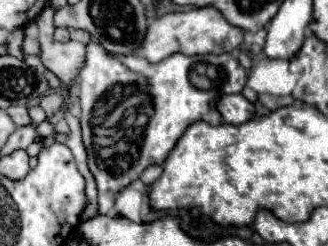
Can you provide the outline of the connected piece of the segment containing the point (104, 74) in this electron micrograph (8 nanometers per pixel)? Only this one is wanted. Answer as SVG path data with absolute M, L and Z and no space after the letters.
M86 43L86 61L80 67L78 83L80 83L80 107L82 107L82 139L88 151L88 165L98 183L98 203L100 213L108 215L114 209L114 199L122 187L138 179L138 175L148 165L162 165L166 155L176 145L178 137L196 121L206 121L210 125L220 125L222 115L216 109L216 99L220 95L242 93L248 81L248 71L240 65L234 53L220 55L194 55L186 57L176 53L162 63L150 65L146 59L130 53L130 55L112 55L100 43Z

